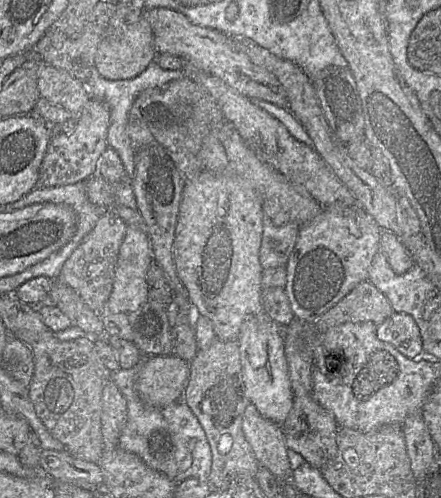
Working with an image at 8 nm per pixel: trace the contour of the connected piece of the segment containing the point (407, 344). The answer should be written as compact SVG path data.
M393 312L377 327L379 339L396 346L409 358L424 353L420 329L412 315Z

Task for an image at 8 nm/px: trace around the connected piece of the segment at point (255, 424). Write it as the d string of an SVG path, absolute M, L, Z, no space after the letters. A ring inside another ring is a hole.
M250 402L244 411L242 427L260 465L279 480L289 480L294 469L289 461L289 448L282 426L264 418Z

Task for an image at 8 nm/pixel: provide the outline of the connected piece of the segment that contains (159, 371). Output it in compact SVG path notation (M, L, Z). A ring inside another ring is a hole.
M176 355L143 356L136 390L150 408L164 408L183 399L190 362Z

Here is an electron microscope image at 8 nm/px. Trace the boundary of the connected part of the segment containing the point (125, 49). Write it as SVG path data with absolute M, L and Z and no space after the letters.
M125 1L116 3L116 5L117 9L110 19L95 56L98 73L109 80L133 78L143 72L158 56L151 27L141 9L136 9Z

